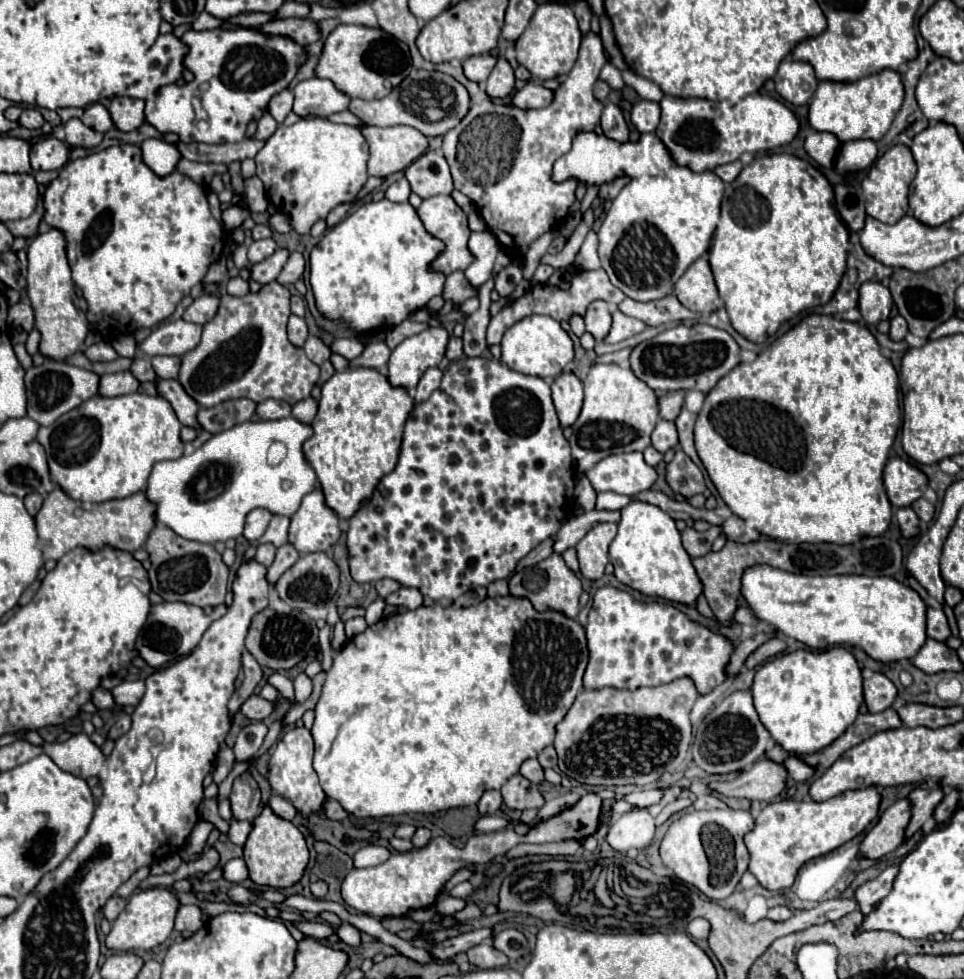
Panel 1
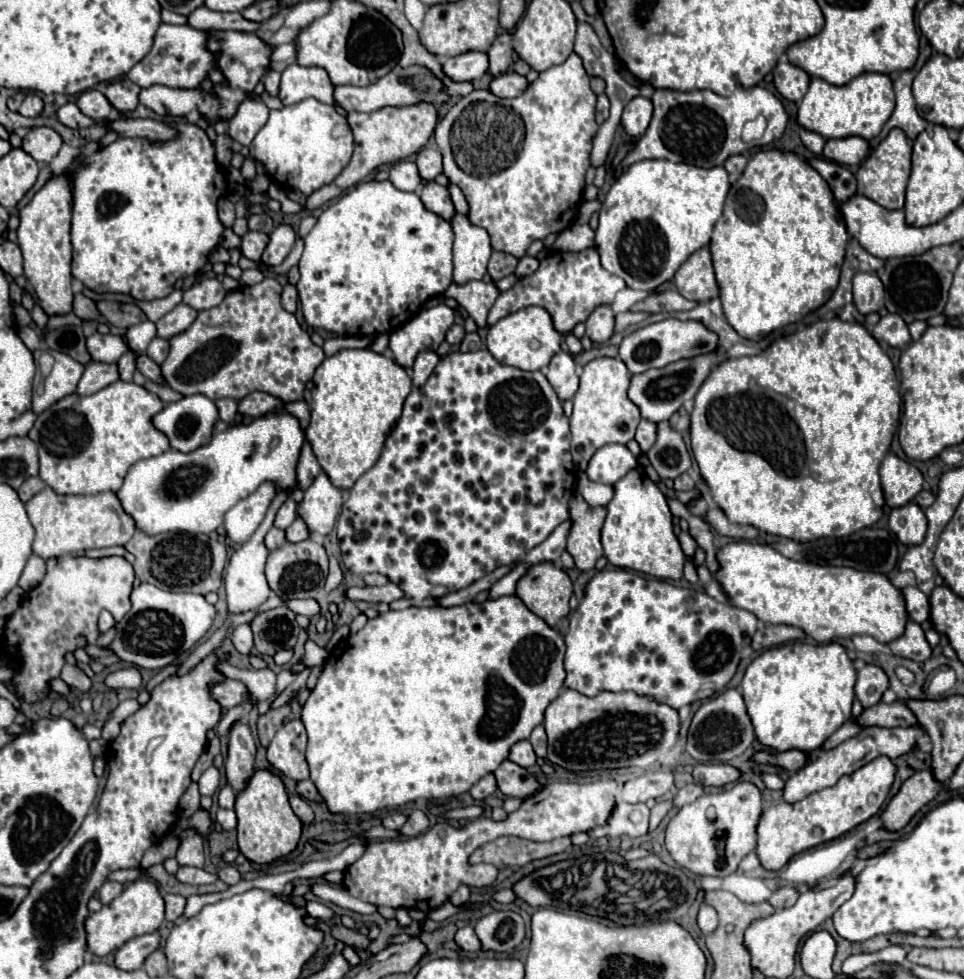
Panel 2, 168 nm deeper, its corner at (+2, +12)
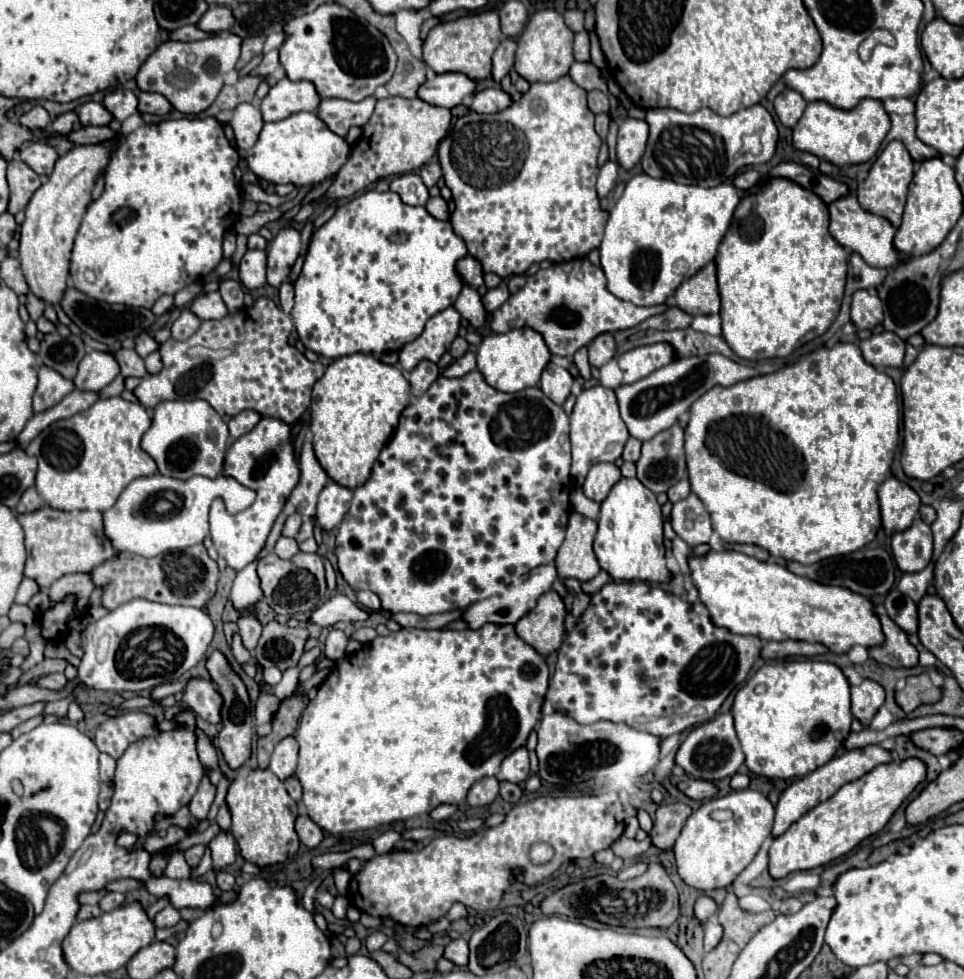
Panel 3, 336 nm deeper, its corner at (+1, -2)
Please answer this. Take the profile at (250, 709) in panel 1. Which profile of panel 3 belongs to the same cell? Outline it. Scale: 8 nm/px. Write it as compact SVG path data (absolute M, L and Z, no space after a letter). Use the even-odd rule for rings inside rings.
M191 678L183 688L183 704L209 724L221 722L221 696L217 690L213 690L213 684L209 680Z

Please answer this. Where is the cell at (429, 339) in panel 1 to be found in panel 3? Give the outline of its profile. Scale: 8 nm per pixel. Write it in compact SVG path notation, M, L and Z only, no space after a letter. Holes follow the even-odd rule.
M453 306L431 316L425 324L423 334L413 342L409 342L409 346L405 346L399 352L401 368L413 370L413 366L417 366L417 362L421 360L439 362L439 358L449 350L451 342L455 340L459 324L461 324L461 314Z

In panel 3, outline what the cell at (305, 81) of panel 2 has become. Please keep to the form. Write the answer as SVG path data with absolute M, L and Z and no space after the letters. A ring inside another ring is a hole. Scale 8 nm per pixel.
M283 78L261 100L259 110L265 122L277 122L301 110L315 112L319 100L321 98L311 82L291 82L289 78Z

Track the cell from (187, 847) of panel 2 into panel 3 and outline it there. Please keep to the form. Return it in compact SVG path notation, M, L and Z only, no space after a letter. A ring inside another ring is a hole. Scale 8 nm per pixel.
M171 858L167 862L167 868L165 868L163 874L169 876L169 878L181 880L181 878L189 878L189 872L191 872L191 868L187 866L187 862L183 858Z

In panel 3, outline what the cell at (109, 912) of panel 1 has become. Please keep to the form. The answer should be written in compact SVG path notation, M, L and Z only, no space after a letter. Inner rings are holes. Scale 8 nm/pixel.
M109 892L109 894L105 894L105 896L99 900L99 908L101 908L103 912L109 912L109 910L113 910L113 908L121 906L121 904L123 904L123 900L125 900L125 894Z

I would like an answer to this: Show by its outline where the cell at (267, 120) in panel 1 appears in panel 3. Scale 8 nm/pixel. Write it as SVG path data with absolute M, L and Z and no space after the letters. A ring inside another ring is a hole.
M239 104L233 112L231 126L235 132L237 146L243 150L249 150L257 142L259 132L263 128L263 118L259 108L255 104Z

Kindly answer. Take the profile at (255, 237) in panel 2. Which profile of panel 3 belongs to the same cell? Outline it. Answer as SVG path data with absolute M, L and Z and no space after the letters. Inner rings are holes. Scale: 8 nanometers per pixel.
M247 250L239 264L239 278L247 290L261 288L265 284L267 252L265 250Z

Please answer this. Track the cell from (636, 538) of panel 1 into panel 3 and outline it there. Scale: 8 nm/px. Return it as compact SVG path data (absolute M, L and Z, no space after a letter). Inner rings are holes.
M621 478L601 502L593 550L599 566L613 580L629 582L667 582L671 578L665 564L663 516L655 494L641 486L637 478Z

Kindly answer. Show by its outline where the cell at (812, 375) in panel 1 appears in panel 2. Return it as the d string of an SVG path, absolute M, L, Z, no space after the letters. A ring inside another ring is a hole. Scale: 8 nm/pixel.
M832 318L832 320L818 320L816 324L806 326L798 332L780 336L776 342L772 342L764 352L756 356L724 360L722 364L718 364L718 368L704 380L704 384L696 394L692 422L690 422L690 438L692 438L694 458L700 466L700 474L706 480L714 496L714 502L726 512L726 516L732 522L752 524L766 534L808 542L824 536L842 538L880 520L884 508L884 494L880 486L878 468L890 448L898 420L900 420L900 384L896 380L894 364L860 322L844 322L840 318Z

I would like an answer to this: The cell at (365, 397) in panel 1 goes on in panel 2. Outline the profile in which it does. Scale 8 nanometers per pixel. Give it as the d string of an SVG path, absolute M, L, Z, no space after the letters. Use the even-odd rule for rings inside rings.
M340 350L320 364L314 374L312 420L306 440L336 488L352 488L378 462L388 434L400 420L410 388L412 380L406 370L372 350Z

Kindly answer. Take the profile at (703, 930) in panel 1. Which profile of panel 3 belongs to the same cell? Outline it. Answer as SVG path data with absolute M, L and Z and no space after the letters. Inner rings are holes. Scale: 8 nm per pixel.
M713 918L709 920L709 924L705 926L705 952L713 950L723 938L723 926Z

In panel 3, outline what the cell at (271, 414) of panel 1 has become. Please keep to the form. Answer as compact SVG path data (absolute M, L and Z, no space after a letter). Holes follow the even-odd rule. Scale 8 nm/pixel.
M243 410L237 416L231 418L229 422L229 436L231 438L239 438L243 434L247 434L249 430L253 430L253 426L261 420L261 416L255 410Z

